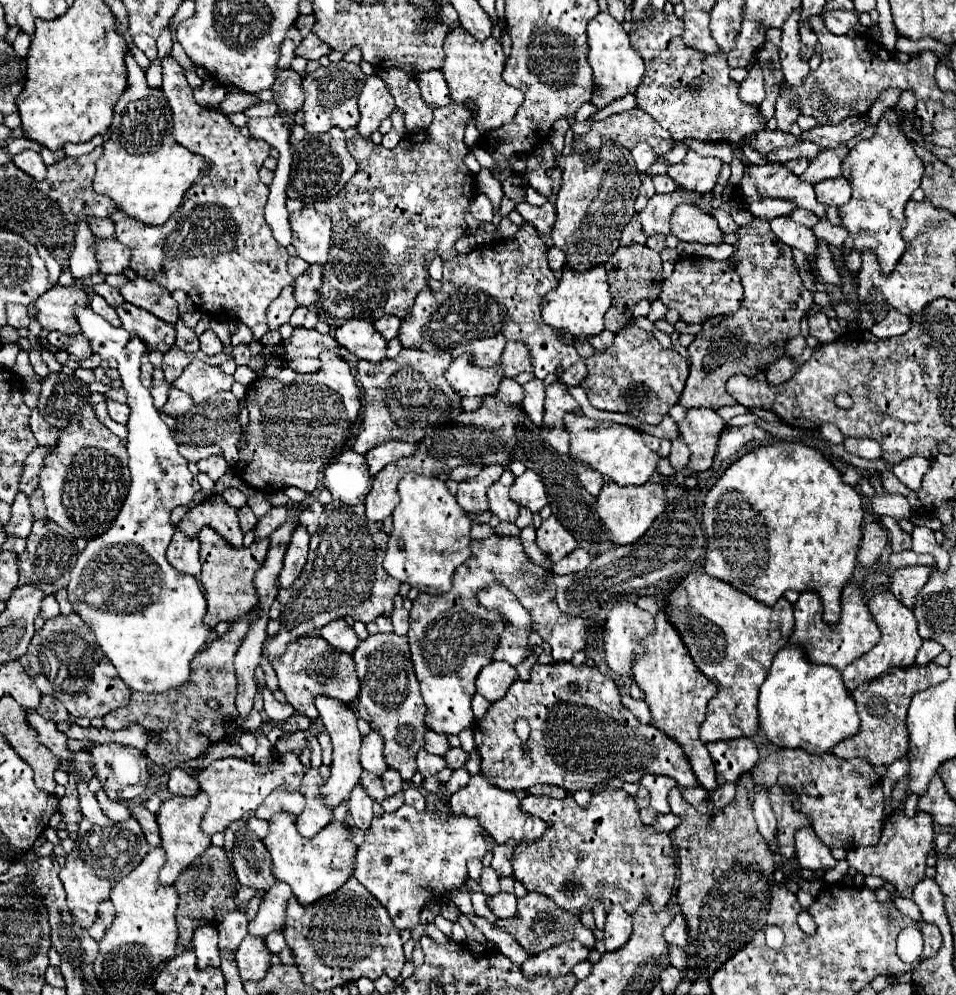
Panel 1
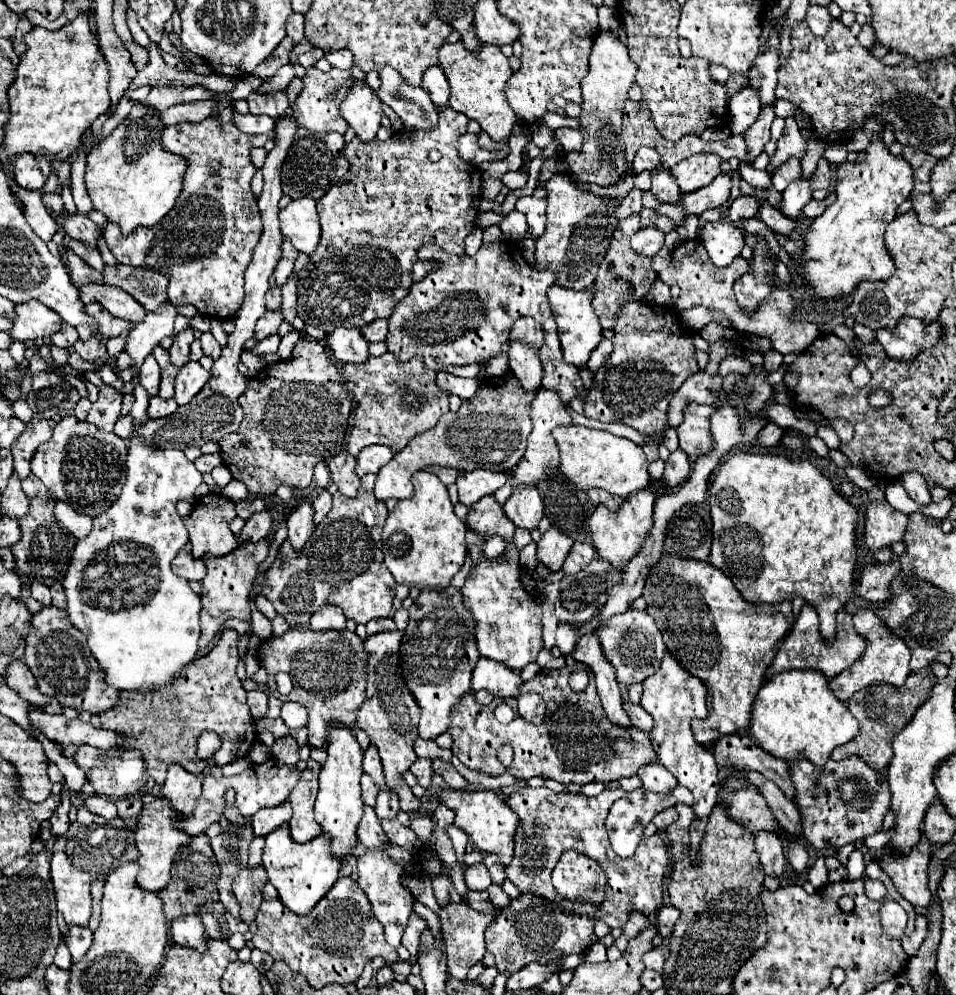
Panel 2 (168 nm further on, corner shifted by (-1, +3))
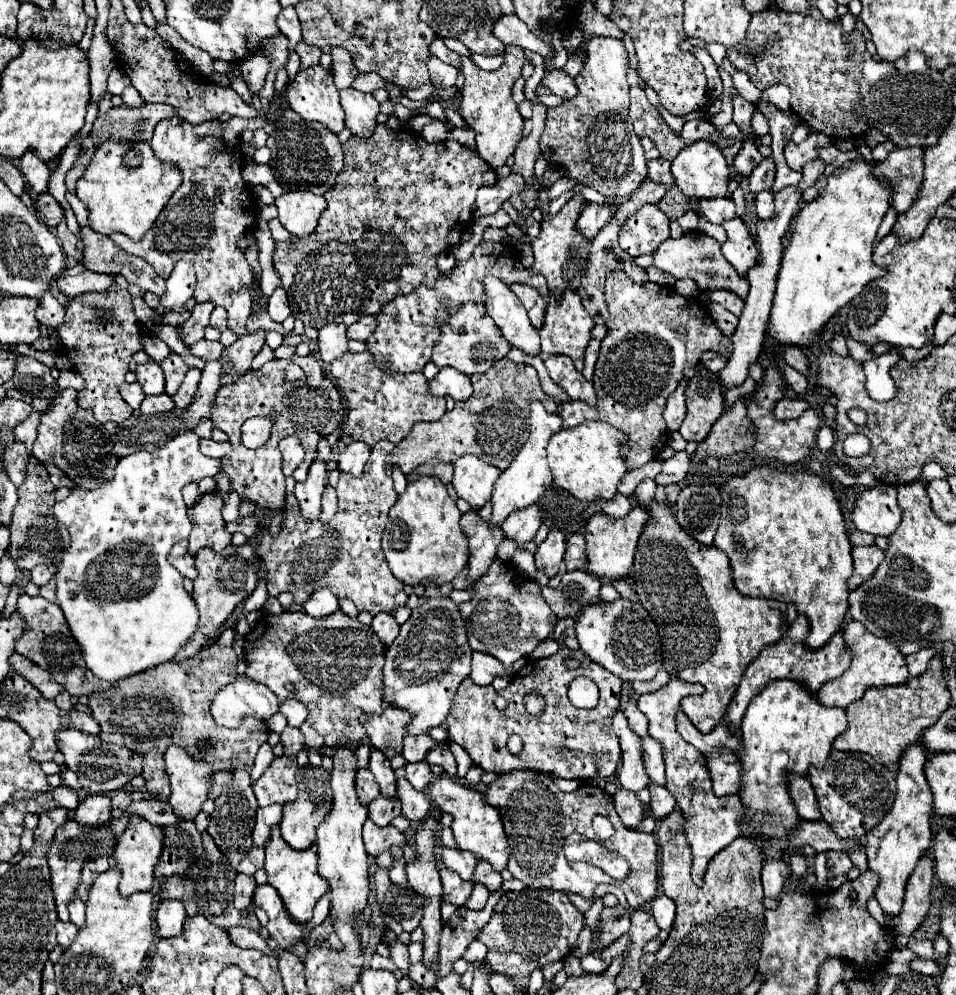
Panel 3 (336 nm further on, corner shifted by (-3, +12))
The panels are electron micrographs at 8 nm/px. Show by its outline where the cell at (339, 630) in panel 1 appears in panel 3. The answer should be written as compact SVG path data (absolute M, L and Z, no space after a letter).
M317 588L303 604L303 610L313 618L321 618L321 616L329 616L337 612L339 604L337 604L335 594L329 588Z

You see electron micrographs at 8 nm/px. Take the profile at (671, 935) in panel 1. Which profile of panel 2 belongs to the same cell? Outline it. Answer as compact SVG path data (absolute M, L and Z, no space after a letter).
M663 905L663 909L659 909L659 917L657 917L657 927L659 927L659 935L661 937L669 937L677 919L679 919L679 909L675 909L673 905Z

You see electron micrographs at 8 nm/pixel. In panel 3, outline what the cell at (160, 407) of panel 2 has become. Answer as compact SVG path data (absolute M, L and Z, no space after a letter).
M159 394L159 396L147 396L141 402L139 408L143 414L151 414L151 412L169 412L173 410L173 400L167 394Z

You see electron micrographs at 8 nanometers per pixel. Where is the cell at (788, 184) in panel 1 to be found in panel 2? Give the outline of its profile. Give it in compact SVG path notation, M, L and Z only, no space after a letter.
M789 157L783 165L779 165L777 169L771 171L771 179L773 179L773 187L777 191L785 191L785 187L795 181L797 177L801 175L801 165L799 165L799 159L797 157Z

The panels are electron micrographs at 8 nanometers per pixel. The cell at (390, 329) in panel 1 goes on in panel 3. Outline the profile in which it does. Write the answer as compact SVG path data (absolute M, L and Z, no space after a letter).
M363 316L355 324L347 326L347 338L349 340L367 340L369 332L373 332L375 316Z

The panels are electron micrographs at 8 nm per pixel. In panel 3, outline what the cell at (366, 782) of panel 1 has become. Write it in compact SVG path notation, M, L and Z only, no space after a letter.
M367 768L357 770L357 778L355 778L355 790L357 790L357 798L363 806L367 806L373 798L379 796L377 792L377 784L373 784L373 774Z

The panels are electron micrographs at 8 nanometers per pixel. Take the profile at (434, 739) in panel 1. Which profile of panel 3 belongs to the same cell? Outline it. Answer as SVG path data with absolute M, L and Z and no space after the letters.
M407 734L403 738L403 752L401 752L401 756L407 762L421 762L431 746L435 746L435 742L429 736L425 736L425 734L421 734L421 736Z

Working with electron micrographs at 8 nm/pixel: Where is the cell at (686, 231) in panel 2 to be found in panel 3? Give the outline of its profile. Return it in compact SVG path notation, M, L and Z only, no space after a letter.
M657 158L657 160L651 160L647 162L647 176L653 180L653 182L661 182L661 184L667 184L667 188L671 190L673 188L673 176L671 176L671 162L667 162L665 158Z

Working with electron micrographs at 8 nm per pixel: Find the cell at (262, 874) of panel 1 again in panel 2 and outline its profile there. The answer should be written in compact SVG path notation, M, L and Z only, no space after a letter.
M263 865L259 867L245 867L233 879L233 893L241 905L241 919L249 925L255 919L255 913L261 905L261 891L267 883L267 873Z

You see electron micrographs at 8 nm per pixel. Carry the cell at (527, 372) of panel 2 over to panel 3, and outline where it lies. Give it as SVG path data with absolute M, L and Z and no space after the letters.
M485 276L483 280L487 294L487 312L509 340L513 348L519 348L527 354L541 354L539 336L533 324L527 318L527 312L511 288L495 276Z

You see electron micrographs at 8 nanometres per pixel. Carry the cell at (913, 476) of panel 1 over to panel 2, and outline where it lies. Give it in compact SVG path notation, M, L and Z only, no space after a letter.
M907 471L903 477L901 477L901 485L905 487L907 495L921 503L921 505L929 505L931 503L931 495L929 495L929 489L927 489L927 483L923 479L923 475L919 475L917 471Z

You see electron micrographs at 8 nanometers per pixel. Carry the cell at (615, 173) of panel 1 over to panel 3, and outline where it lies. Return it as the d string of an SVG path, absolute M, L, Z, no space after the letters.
M547 190L539 192L539 204L537 208L545 210L543 224L541 224L541 234L537 238L529 238L535 262L529 268L531 274L543 274L547 278L549 292L555 300L561 300L565 290L577 290L581 284L581 276L585 274L585 264L589 260L589 240L581 240L581 236L575 234L575 220L581 214L581 204L587 204L583 196L575 196L569 200L557 216L549 216L547 212Z

